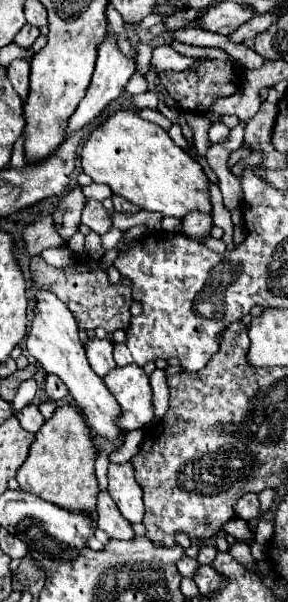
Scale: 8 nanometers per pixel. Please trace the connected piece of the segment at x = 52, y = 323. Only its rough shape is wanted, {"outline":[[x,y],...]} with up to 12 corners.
{"outline":[[38,291],[28,353],[70,389],[92,431],[118,431],[118,403],[92,371],[74,315]]}

